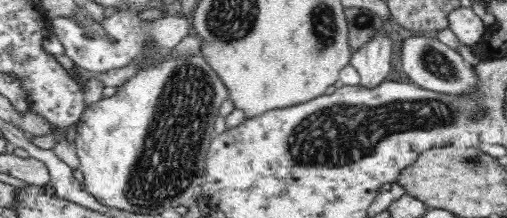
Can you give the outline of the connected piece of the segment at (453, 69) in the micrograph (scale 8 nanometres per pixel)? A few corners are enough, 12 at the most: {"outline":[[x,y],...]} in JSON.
{"outline":[[437,38],[401,44],[405,76],[425,90],[465,94],[473,66]]}

